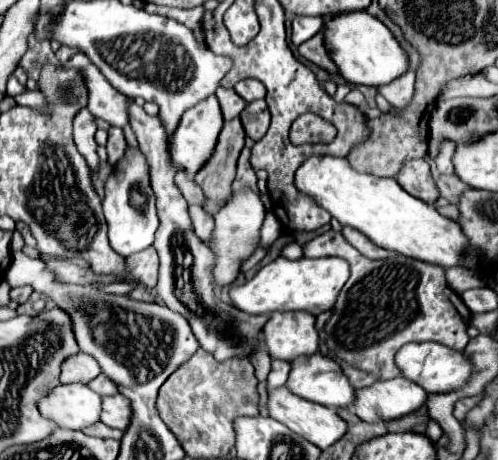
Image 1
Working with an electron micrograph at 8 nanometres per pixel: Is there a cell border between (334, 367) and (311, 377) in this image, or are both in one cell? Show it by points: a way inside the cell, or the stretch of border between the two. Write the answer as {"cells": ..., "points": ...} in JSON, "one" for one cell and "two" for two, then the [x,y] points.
{"cells":"one","points":[[309,370]]}

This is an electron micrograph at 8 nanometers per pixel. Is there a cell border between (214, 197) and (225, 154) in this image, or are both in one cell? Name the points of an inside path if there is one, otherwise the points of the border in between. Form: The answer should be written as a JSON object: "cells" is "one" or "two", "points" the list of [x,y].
{"cells":"one","points":[[210,175]]}

